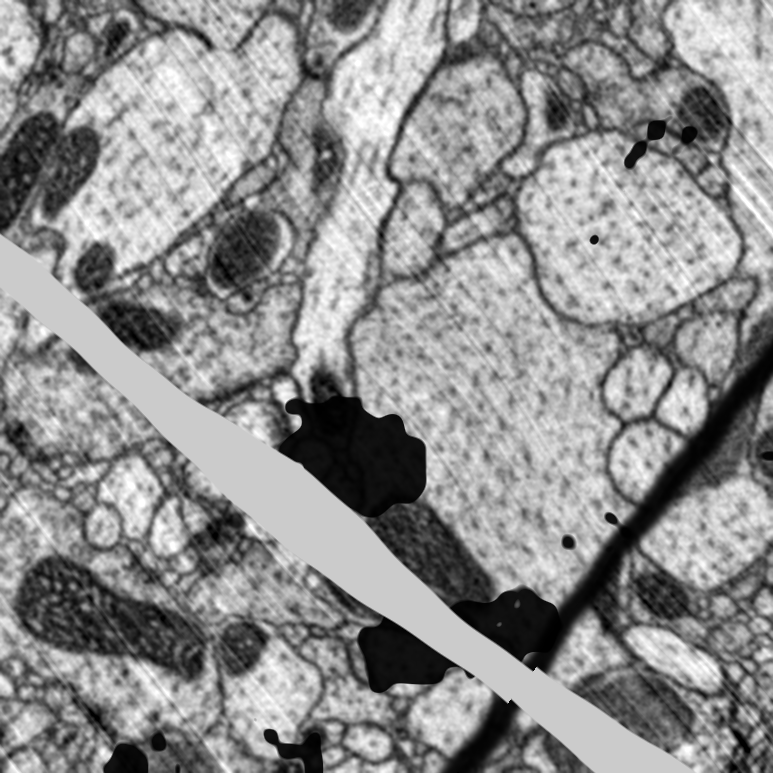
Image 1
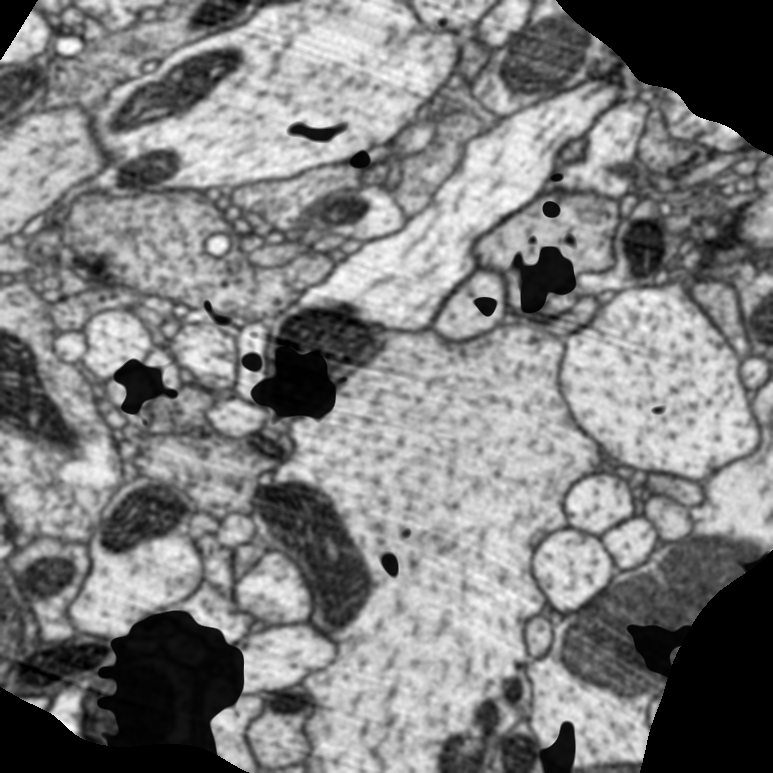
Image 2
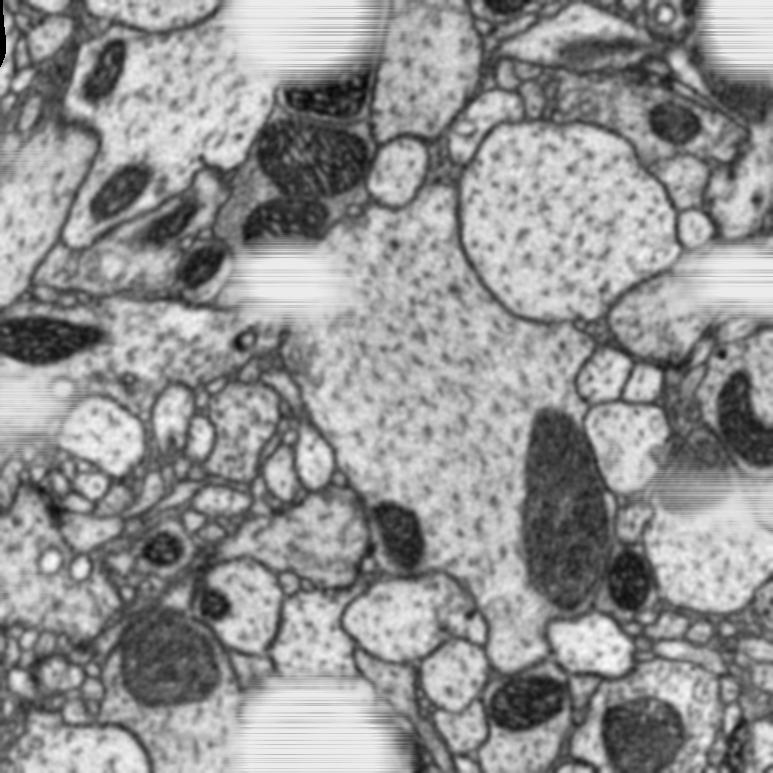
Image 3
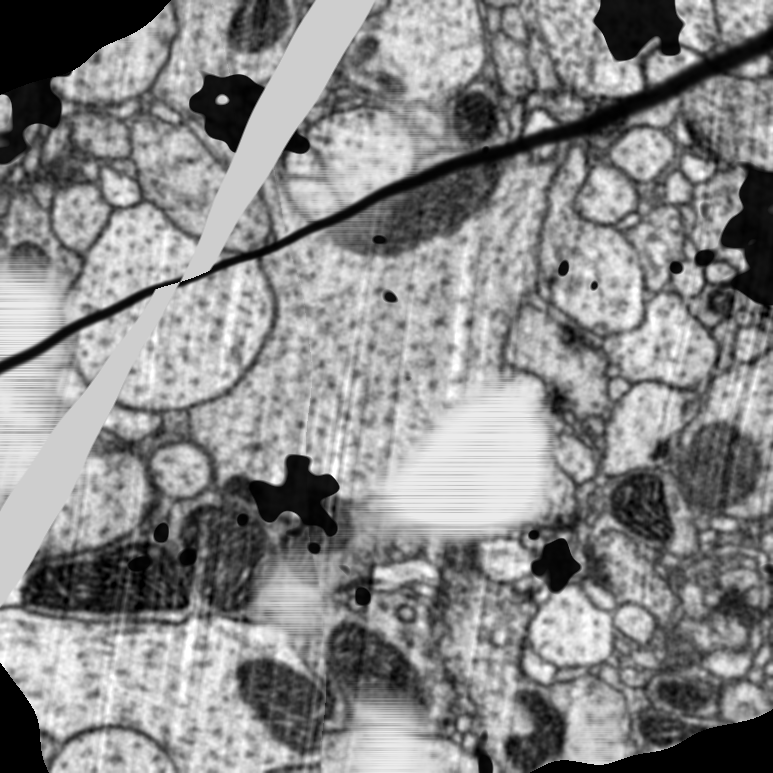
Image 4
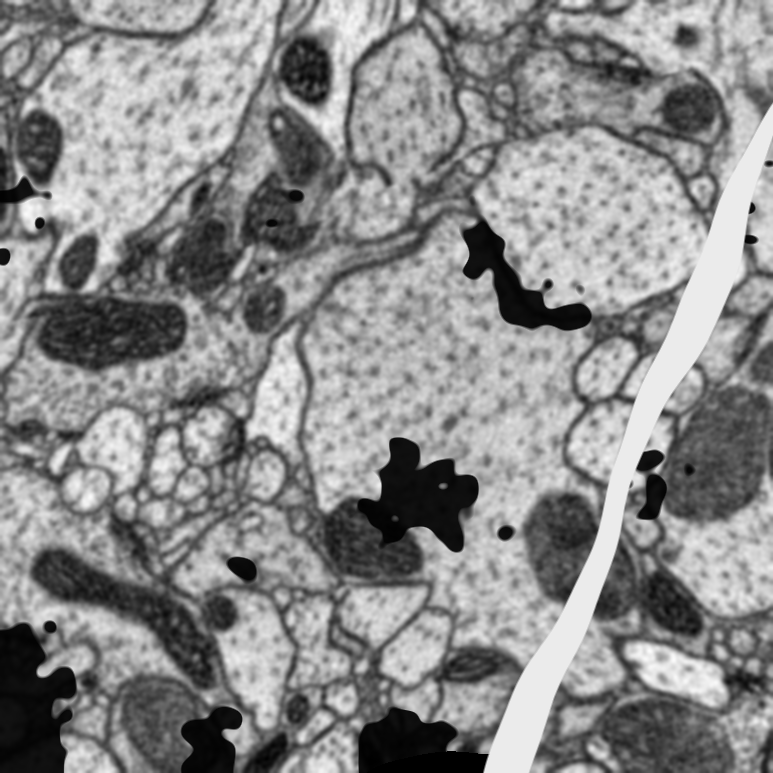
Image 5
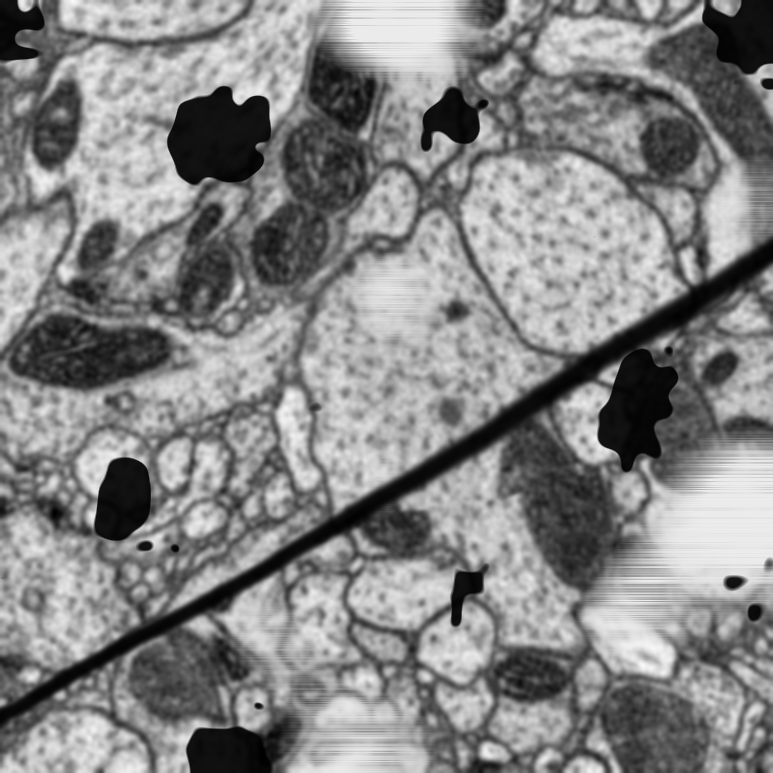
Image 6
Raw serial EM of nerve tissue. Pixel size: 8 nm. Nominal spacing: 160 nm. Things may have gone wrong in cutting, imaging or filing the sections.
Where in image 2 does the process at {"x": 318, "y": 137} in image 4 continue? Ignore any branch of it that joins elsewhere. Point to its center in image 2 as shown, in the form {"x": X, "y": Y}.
{"x": 569, "y": 569}

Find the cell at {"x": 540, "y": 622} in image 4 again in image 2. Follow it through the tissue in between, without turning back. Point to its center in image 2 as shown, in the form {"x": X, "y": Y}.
{"x": 118, "y": 339}

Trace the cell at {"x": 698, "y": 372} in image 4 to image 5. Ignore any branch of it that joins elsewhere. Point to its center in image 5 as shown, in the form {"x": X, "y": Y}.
{"x": 315, "y": 661}

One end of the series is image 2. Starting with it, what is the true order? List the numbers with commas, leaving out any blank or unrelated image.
2, 1, 5, 6, 3, 4

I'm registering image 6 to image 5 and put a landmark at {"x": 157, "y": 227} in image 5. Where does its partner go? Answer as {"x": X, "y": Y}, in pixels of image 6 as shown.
{"x": 172, "y": 241}

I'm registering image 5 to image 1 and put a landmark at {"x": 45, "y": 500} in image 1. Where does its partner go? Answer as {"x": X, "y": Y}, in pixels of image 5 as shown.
{"x": 39, "y": 465}

